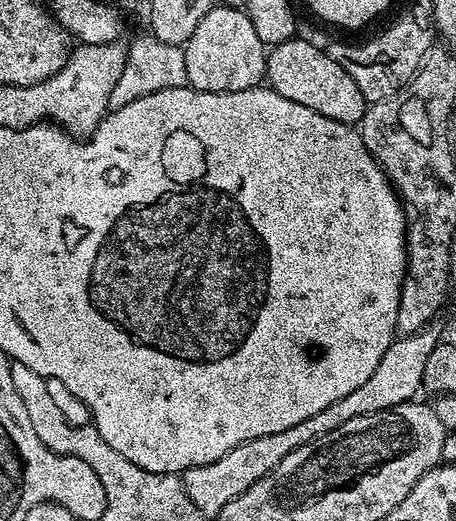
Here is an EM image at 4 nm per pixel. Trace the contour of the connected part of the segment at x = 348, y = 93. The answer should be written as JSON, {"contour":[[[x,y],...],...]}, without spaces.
{"contour":[[[295,37],[283,43],[273,44],[266,56],[266,78],[271,91],[280,93],[280,97],[288,97],[288,101],[296,101],[296,105],[308,105],[316,113],[324,113],[324,117],[332,117],[332,121],[361,124],[368,106],[364,93],[360,93],[356,81],[332,61],[329,50],[317,47],[306,39]]]}

